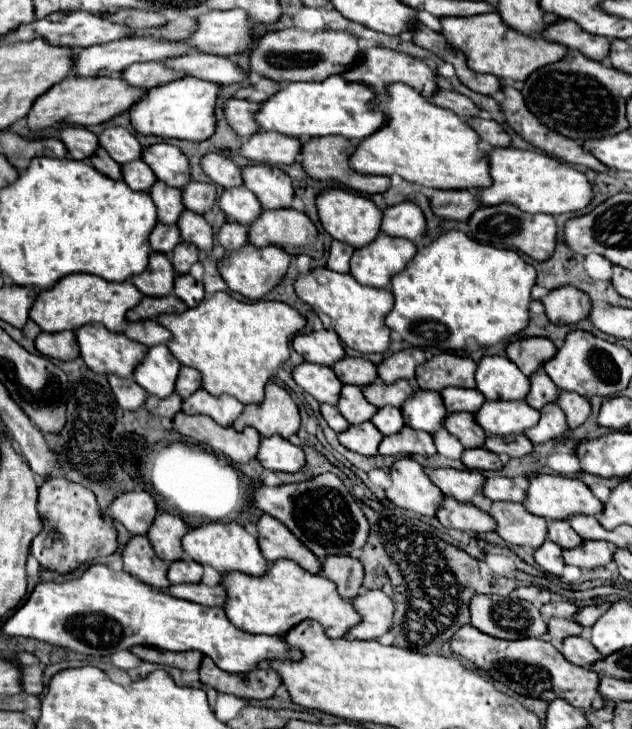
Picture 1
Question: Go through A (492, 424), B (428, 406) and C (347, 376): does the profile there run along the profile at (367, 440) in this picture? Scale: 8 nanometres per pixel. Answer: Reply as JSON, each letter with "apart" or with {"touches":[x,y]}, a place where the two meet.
{"A":"apart","B":"apart","C":"apart"}

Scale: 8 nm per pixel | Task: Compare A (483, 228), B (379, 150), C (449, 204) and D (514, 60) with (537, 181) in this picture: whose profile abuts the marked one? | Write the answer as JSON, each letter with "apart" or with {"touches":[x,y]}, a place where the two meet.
{"A":{"touches":[519,208]},"B":{"touches":[490,173]},"C":{"touches":[477,197]},"D":"apart"}

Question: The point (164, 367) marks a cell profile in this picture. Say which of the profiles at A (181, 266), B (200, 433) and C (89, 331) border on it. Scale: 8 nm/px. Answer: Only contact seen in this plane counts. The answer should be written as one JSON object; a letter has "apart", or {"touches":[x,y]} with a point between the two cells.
{"A":"apart","B":"apart","C":{"touches":[139,363]}}

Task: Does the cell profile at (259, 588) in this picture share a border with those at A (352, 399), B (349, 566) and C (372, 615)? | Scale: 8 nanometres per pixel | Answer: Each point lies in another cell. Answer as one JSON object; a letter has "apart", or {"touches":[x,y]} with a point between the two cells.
{"A":"apart","B":{"touches":[335,586]},"C":{"touches":[358,614]}}

